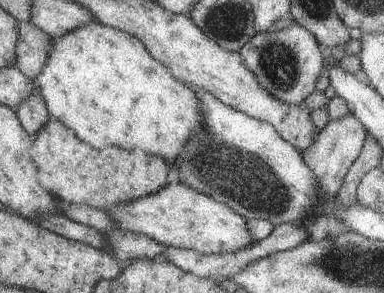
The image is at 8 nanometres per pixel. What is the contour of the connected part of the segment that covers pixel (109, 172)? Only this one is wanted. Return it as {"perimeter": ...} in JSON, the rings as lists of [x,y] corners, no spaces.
{"perimeter":[[[50,118],[32,137],[30,155],[38,172],[38,182],[45,192],[67,204],[87,204],[107,210],[113,204],[143,198],[167,183],[167,166],[159,158],[151,158],[141,150],[119,150],[107,146],[93,150],[79,142],[73,130]]]}

